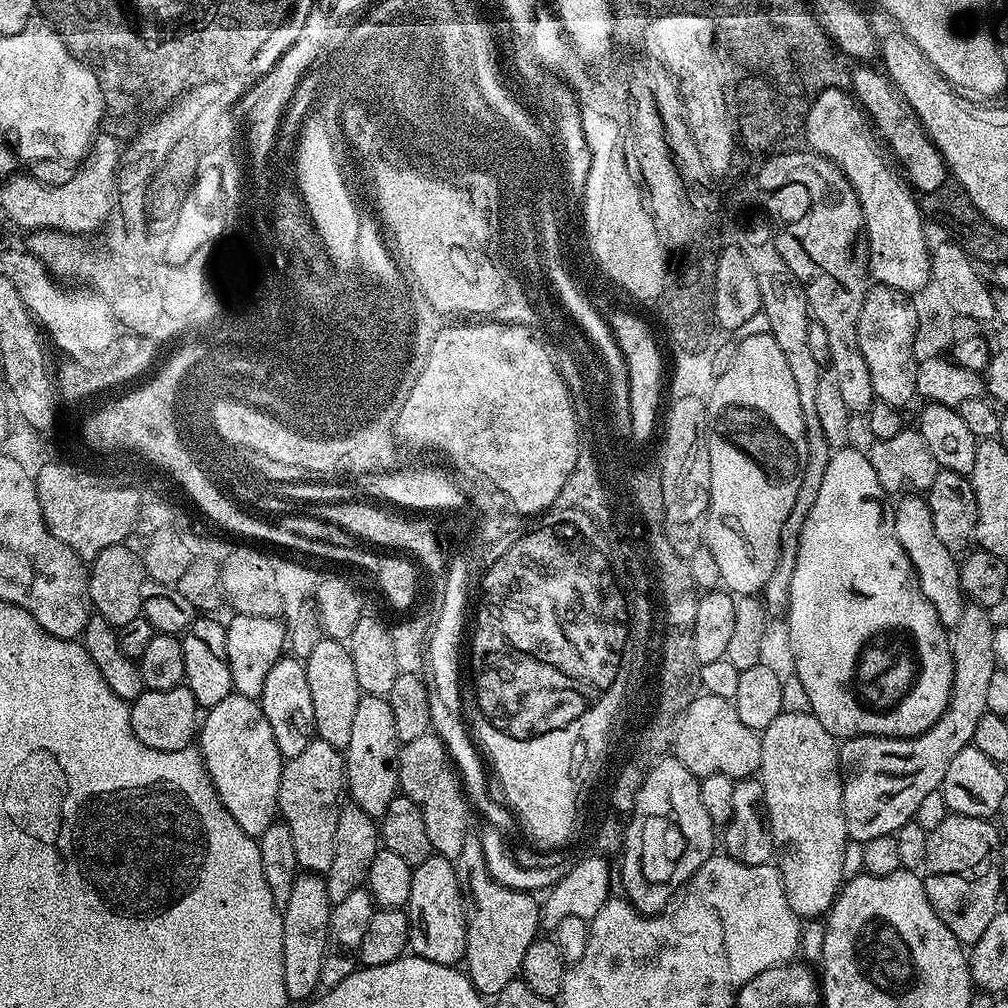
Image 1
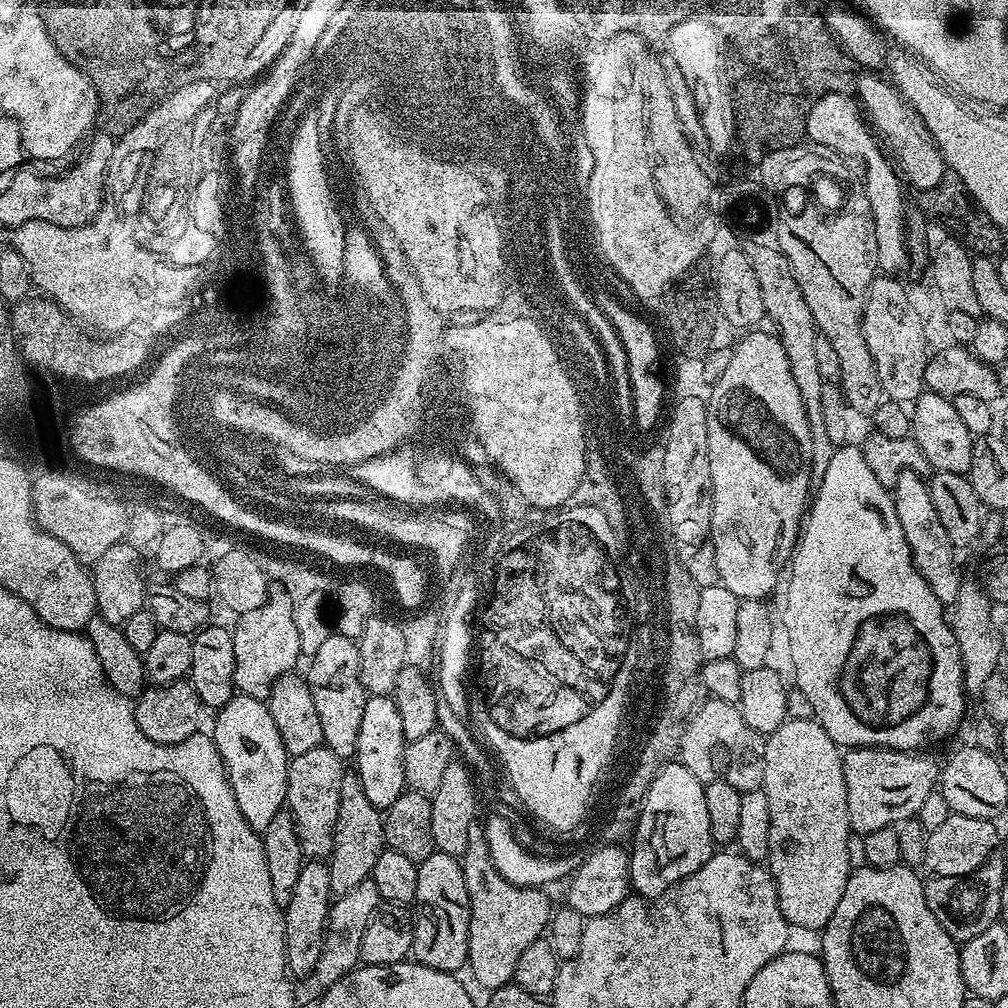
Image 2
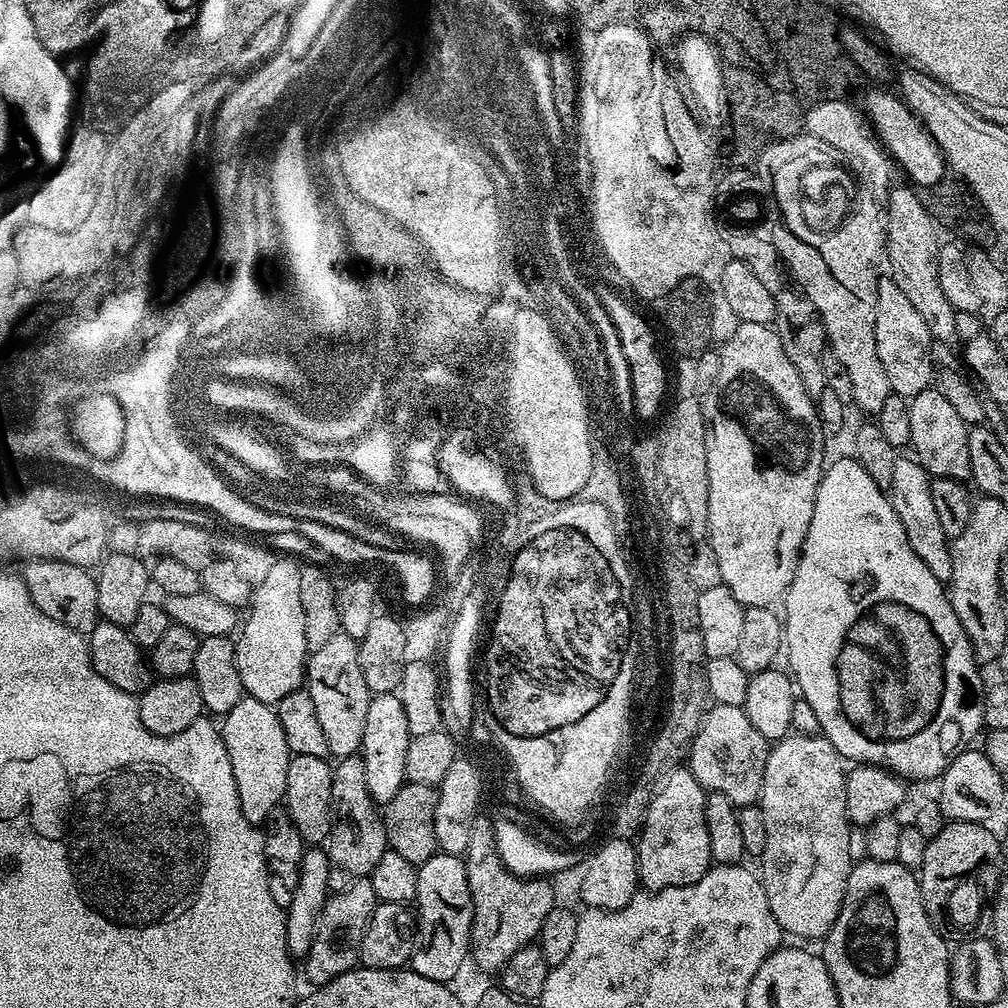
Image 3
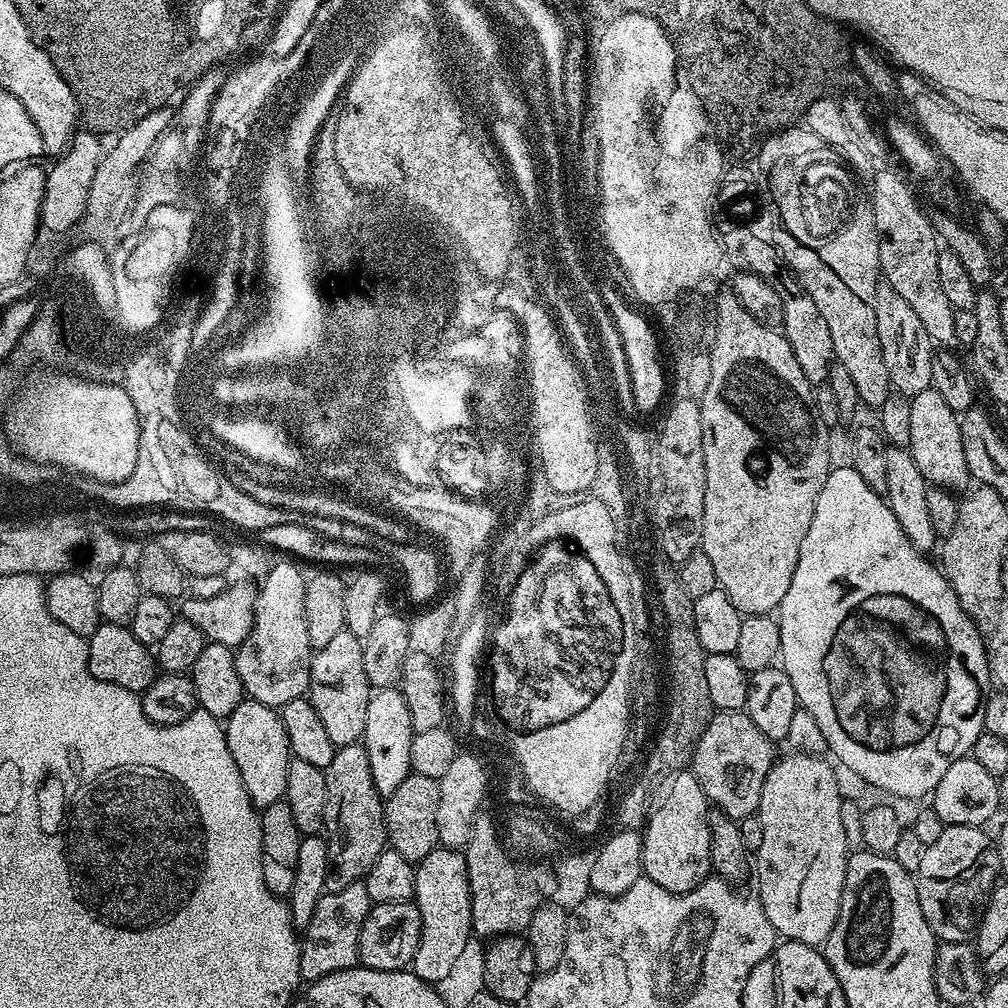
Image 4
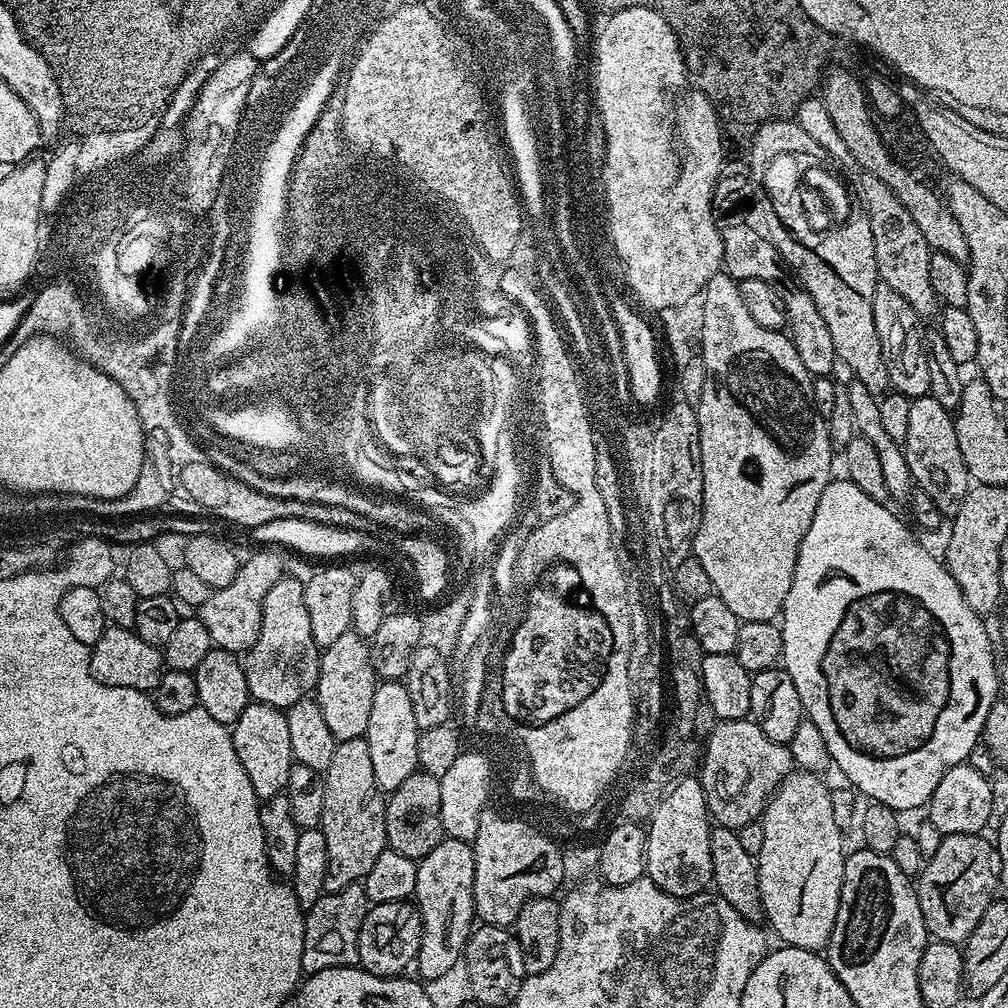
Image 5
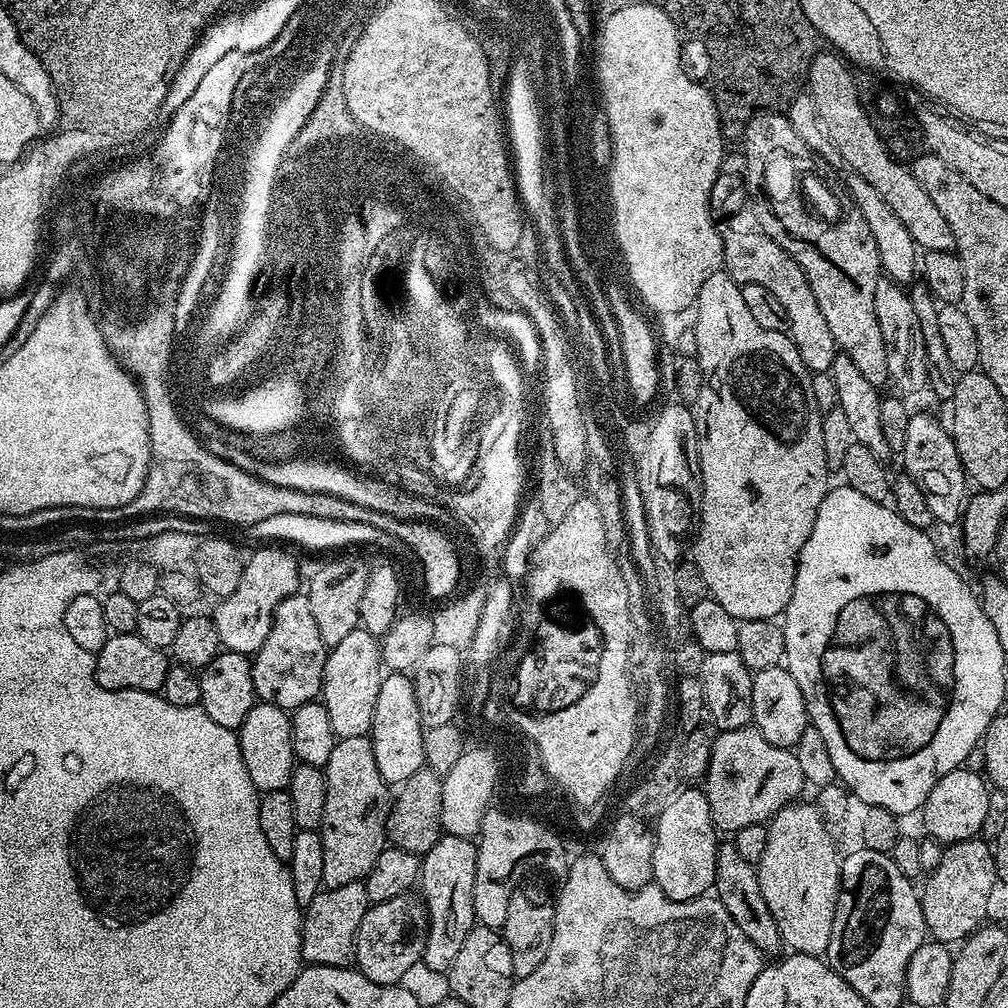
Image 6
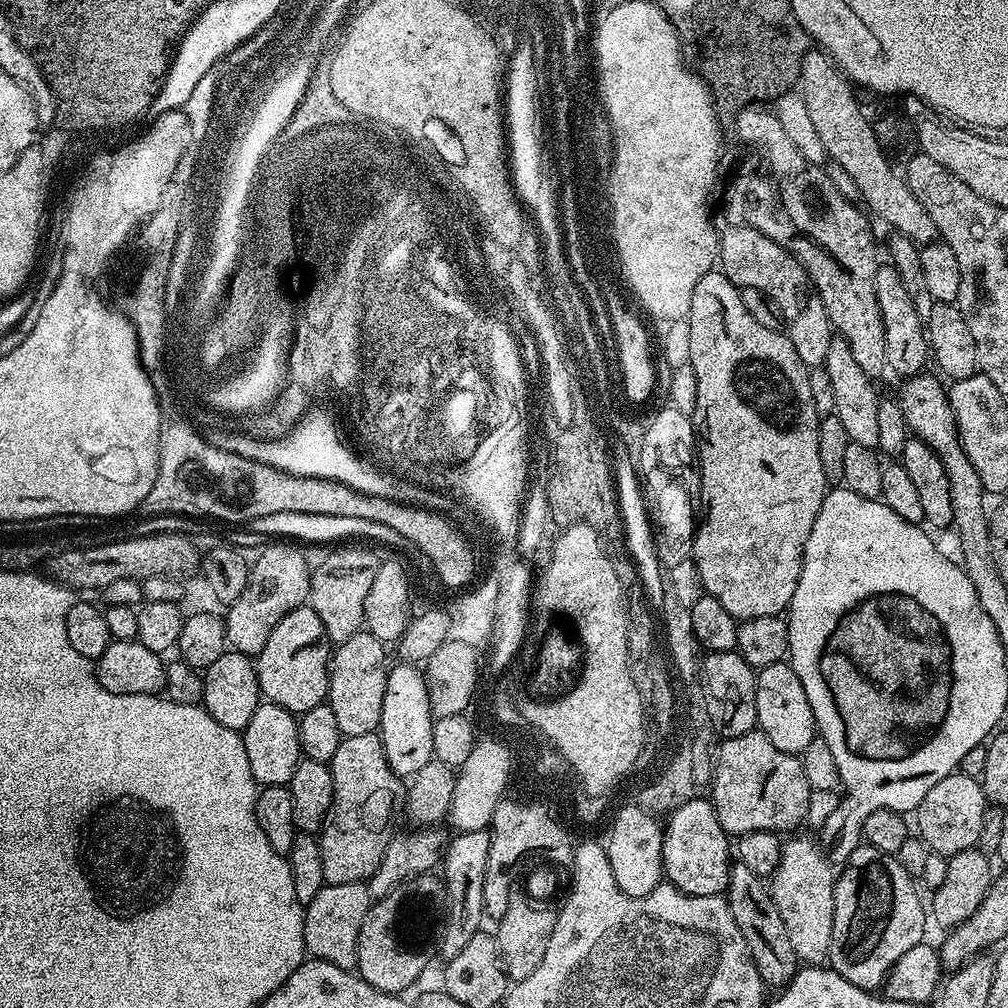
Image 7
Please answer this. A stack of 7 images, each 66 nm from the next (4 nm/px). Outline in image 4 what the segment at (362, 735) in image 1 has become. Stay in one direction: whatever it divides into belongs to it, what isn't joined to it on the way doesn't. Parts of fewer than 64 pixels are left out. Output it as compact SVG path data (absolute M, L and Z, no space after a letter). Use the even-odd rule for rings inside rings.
M399 687L375 689L370 698L370 707L366 710L366 730L362 743L366 754L370 754L370 774L374 776L374 786L381 797L394 794L394 790L398 790L398 786L402 786L404 779L412 772L410 742L413 735L410 710Z

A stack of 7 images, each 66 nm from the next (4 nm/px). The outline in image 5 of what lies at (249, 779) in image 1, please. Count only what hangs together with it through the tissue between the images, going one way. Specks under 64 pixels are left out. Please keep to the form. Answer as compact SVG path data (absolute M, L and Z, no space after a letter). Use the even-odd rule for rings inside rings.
M250 702L235 724L231 725L230 731L238 762L242 762L242 770L246 770L250 786L254 786L254 794L259 796L261 801L281 795L288 787L290 770L294 763L284 712L268 704Z

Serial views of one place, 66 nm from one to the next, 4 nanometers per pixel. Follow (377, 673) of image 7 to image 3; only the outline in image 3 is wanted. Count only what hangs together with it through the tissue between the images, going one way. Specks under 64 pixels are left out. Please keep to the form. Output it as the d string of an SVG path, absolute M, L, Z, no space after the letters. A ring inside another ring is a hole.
M338 631L330 642L311 653L306 665L306 691L314 702L318 722L322 726L328 747L328 756L339 758L360 752L362 734L366 734L366 713L374 693L362 678L360 645L350 634Z

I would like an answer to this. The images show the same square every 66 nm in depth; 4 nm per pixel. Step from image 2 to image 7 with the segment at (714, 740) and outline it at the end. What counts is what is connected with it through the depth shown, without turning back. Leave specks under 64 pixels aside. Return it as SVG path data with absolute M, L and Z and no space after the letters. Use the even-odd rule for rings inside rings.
M759 730L738 738L721 739L719 743L714 752L710 799L718 822L729 837L739 838L751 832L785 834L805 823L813 790L810 782L806 782L799 755L791 756L778 750Z

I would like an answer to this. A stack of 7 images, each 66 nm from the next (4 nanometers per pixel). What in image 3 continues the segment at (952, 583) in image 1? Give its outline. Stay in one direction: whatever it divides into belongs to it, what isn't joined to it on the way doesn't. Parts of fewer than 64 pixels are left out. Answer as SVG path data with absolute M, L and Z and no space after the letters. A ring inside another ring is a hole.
M904 454L897 455L894 462L890 499L898 514L898 522L902 522L902 530L906 530L914 554L918 554L918 558L922 558L922 562L930 566L930 574L934 574L934 578L948 582L952 579L952 549L950 538L942 530L938 510L934 510L932 481L933 477L929 476L919 460L915 458L907 460Z

